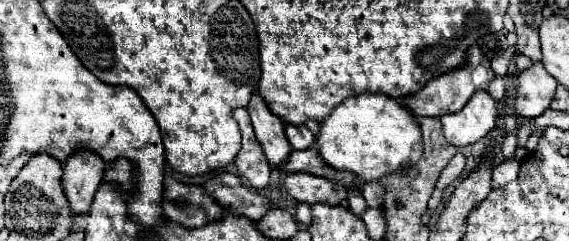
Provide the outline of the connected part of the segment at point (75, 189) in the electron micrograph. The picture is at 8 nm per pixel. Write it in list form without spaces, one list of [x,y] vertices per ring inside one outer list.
[[[79,149],[71,153],[63,165],[63,191],[75,213],[87,213],[93,195],[101,185],[105,161],[89,151]]]

